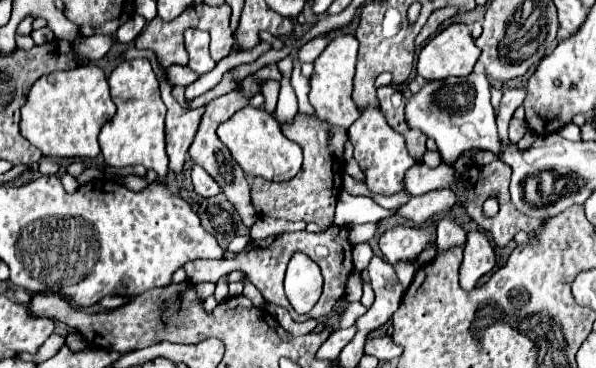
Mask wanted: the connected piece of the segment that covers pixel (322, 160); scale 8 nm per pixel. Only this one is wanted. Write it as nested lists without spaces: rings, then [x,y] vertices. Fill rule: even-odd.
[[[297,113],[291,123],[281,125],[283,135],[303,147],[303,167],[301,171],[283,183],[271,183],[263,177],[255,177],[251,185],[251,199],[253,207],[261,215],[269,215],[275,219],[287,221],[305,221],[317,223],[321,227],[329,227],[335,217],[335,203],[341,193],[341,179],[343,179],[343,147],[347,141],[347,131],[343,127],[335,127],[319,119],[317,115],[301,115]]]

